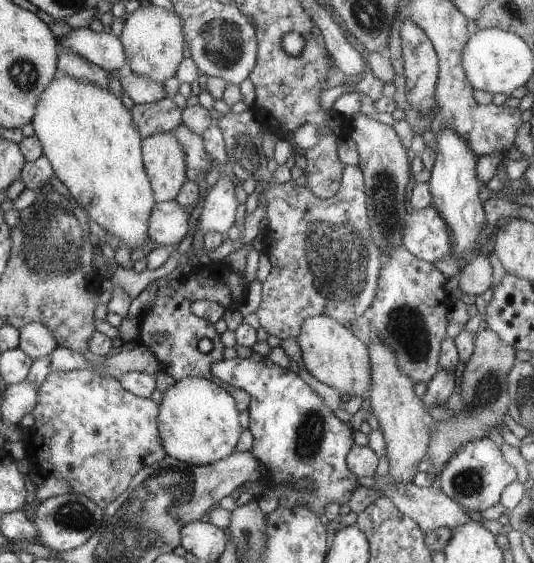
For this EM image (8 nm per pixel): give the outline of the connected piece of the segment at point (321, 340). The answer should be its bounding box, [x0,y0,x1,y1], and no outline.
[297,315,372,399]

